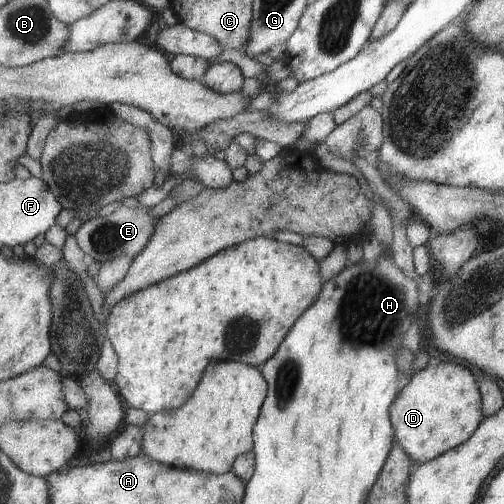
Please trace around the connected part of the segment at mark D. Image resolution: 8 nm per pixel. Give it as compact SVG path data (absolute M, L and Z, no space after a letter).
M440 362L434 366L415 372L412 380L400 390L397 398L390 406L390 419L394 430L395 442L402 446L402 450L414 460L414 463L423 464L464 444L475 434L483 420L482 394L474 375L466 366L454 362Z

